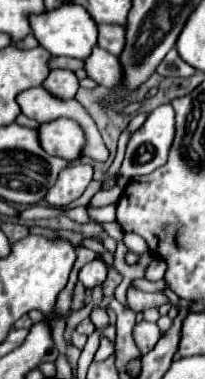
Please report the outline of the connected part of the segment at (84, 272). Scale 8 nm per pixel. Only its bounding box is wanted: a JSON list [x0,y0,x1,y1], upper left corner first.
[79,260,107,288]

